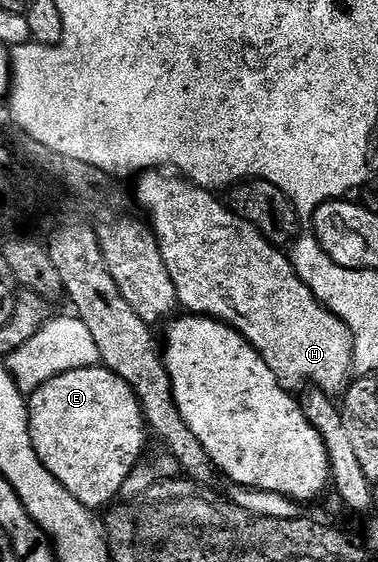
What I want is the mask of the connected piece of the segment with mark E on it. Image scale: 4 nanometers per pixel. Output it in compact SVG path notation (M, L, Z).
M103 364L76 368L36 388L29 395L28 405L32 448L36 448L40 464L44 464L44 468L48 468L48 472L52 472L52 476L56 476L56 480L60 480L62 487L72 492L80 504L91 508L109 507L115 501L113 498L122 494L122 485L128 476L143 461L142 449L148 437L146 417L129 384Z

